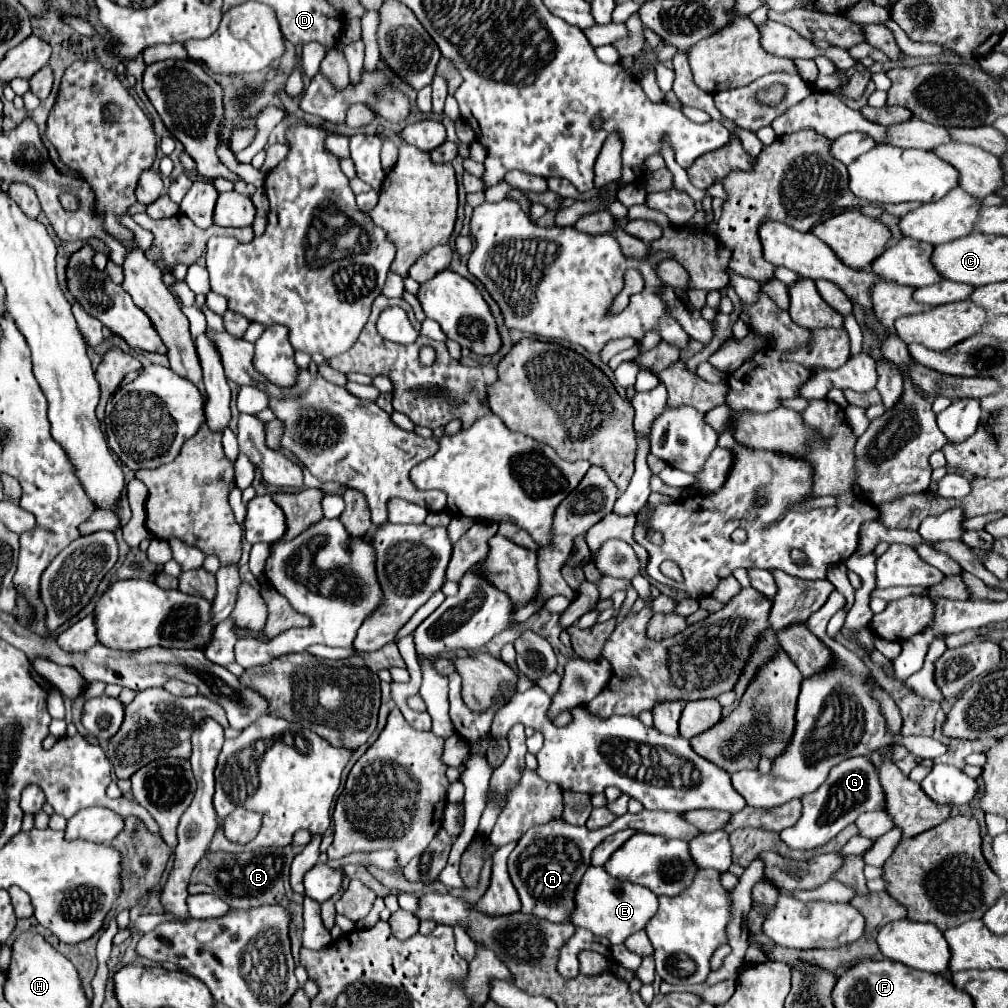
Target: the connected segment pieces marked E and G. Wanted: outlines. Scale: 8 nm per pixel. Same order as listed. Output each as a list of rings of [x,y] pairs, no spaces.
[[[589,867],[575,891],[575,909],[571,913],[571,923],[581,929],[589,929],[597,937],[609,939],[613,945],[625,943],[625,939],[641,931],[647,921],[655,915],[657,895],[647,887],[625,883],[613,879],[603,867]]]
[[[853,757],[841,761],[837,767],[831,769],[827,781],[815,791],[805,795],[803,801],[803,815],[795,827],[783,829],[781,839],[791,849],[815,849],[835,837],[841,829],[857,819],[863,811],[881,811],[883,809],[883,789],[877,777],[875,767],[867,757]]]

